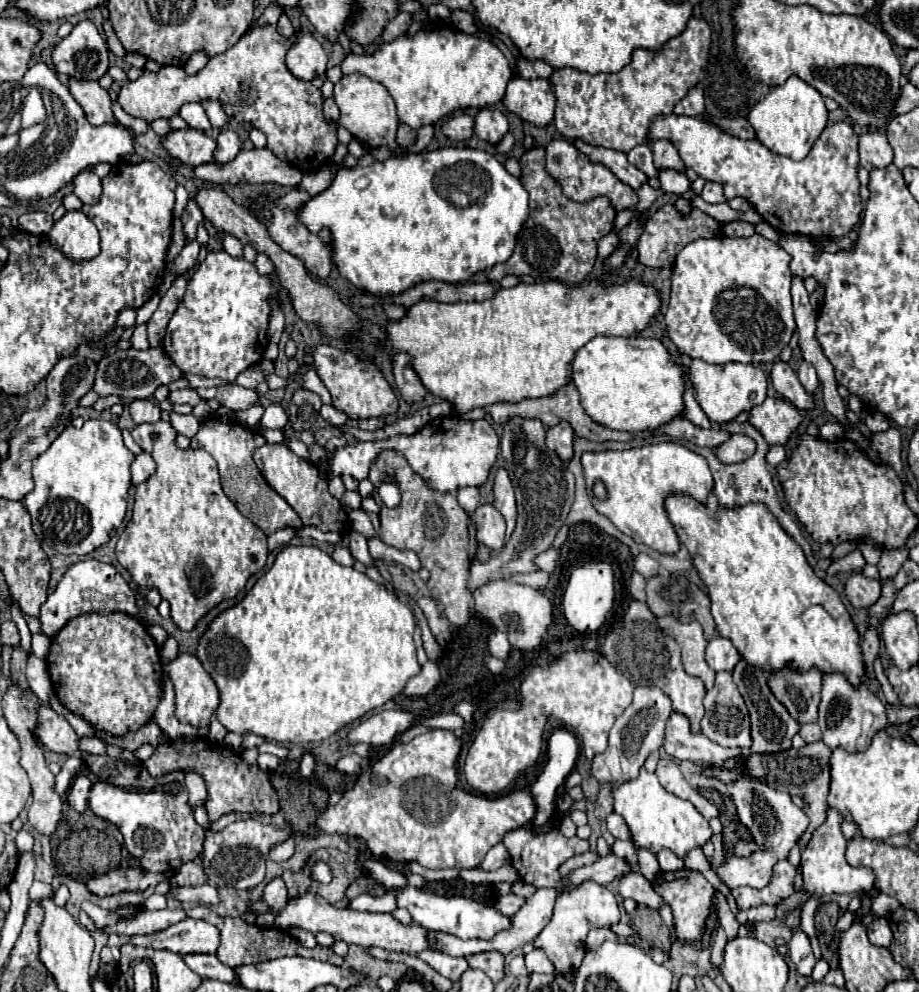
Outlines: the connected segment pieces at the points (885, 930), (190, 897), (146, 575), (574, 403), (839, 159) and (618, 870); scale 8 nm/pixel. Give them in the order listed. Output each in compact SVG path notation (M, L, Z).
M874 916L872 924L868 926L868 938L872 944L876 946L888 946L890 940L892 940L892 932L890 932L890 926L884 918L878 918Z
M202 884L202 886L180 886L180 888L172 888L176 898L180 902L198 902L198 904L220 904L220 894L218 888L212 884Z
M172 412L170 414L170 424L168 422L156 422L156 424L140 424L132 430L132 438L136 444L144 450L150 452L154 462L156 462L156 472L142 484L136 486L136 502L132 510L132 520L128 522L124 534L120 536L116 544L116 558L118 562L130 572L134 588L136 588L136 600L138 600L138 618L146 620L144 604L142 600L146 598L150 588L156 588L164 600L168 600L170 610L172 610L172 622L184 630L190 632L196 628L198 620L204 618L214 606L218 606L224 600L232 600L238 596L238 592L244 590L248 578L262 570L266 566L268 558L268 544L266 544L266 534L250 522L240 510L234 506L234 502L228 500L220 486L220 476L218 476L218 466L216 460L206 452L206 450L180 450L176 446L176 436L178 432L192 438L200 422L190 414L182 416Z
M570 382L566 388L558 390L554 396L548 396L548 398L542 398L542 400L522 400L522 402L516 402L516 404L510 404L510 402L496 402L496 404L490 404L490 406L484 406L486 414L492 418L494 424L500 424L504 426L508 420L512 418L534 418L534 420L540 420L546 428L558 424L560 420L566 420L574 432L582 438L588 438L588 440L594 440L594 442L606 442L606 440L632 440L632 438L638 438L638 436L650 436L652 432L642 432L642 434L628 434L628 432L616 432L616 430L610 430L598 422L594 422L582 408L580 404L580 396L578 396L578 390L574 388L574 384Z
M656 116L648 128L648 140L656 142L664 138L676 146L684 164L700 178L718 182L728 200L736 196L746 198L764 218L764 222L768 222L780 234L808 236L818 248L816 258L822 252L820 242L844 238L860 222L864 204L858 182L858 134L850 124L836 122L824 128L812 152L800 162L772 154L758 140L740 140L728 136L720 132L720 128L690 116Z
M610 854L610 856L604 856L604 858L598 858L592 866L586 866L586 868L578 868L574 870L568 878L566 878L566 884L580 884L582 880L596 880L598 884L606 886L610 884L614 878L624 878L626 874L630 872L640 872L640 864L632 864L628 862L626 858L620 858L616 854Z

